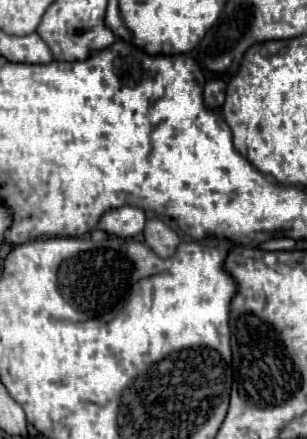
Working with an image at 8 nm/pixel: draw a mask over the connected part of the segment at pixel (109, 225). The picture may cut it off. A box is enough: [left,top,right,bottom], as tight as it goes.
[97,206,147,238]

